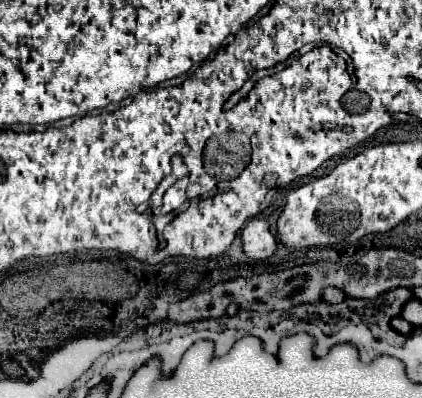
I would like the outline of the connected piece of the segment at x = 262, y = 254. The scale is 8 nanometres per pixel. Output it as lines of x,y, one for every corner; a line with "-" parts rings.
252,218
246,224
246,228
242,230
242,242
244,252
254,260
266,260
278,248
278,240
270,232
270,224
264,218

